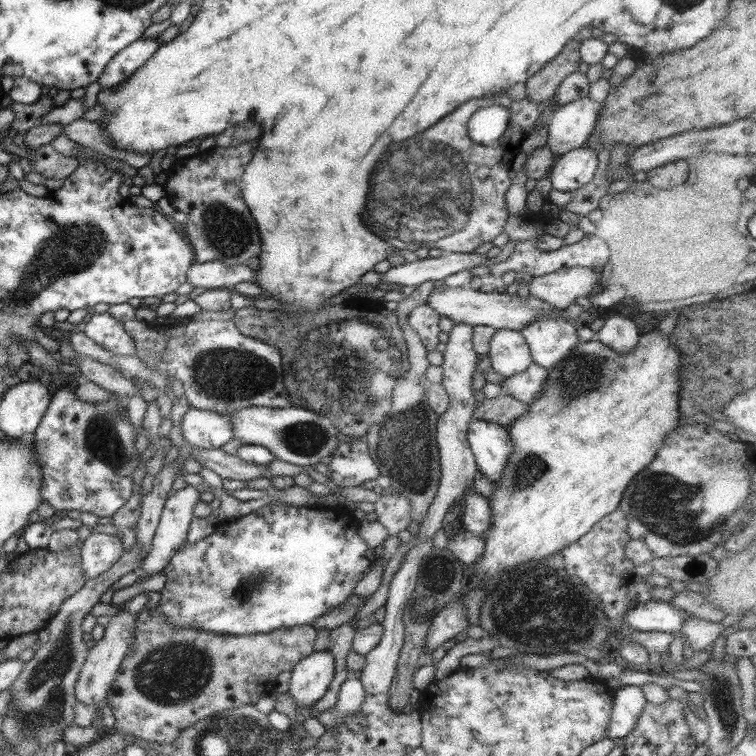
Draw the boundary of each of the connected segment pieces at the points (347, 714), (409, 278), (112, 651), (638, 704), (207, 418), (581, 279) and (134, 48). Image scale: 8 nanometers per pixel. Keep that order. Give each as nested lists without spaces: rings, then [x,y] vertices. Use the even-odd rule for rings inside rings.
[[[350,676],[340,685],[333,708],[317,714],[317,721],[325,728],[338,729],[338,724],[351,718],[364,700],[365,694],[360,680]]]
[[[443,251],[439,257],[406,261],[401,265],[390,267],[381,274],[381,283],[400,284],[401,286],[417,286],[434,281],[440,283],[443,278],[461,270],[469,270],[473,266],[485,264],[486,257],[475,253],[451,253]]]
[[[121,608],[116,614],[111,617],[109,625],[104,628],[103,637],[88,650],[88,654],[79,674],[77,674],[77,680],[73,684],[73,694],[77,701],[85,706],[96,706],[103,699],[105,699],[105,692],[107,688],[111,686],[113,679],[115,678],[115,672],[121,665],[124,655],[126,654],[129,643],[130,634],[134,629],[135,618],[133,614],[129,614]]]
[[[624,685],[612,692],[612,708],[606,738],[611,741],[615,738],[624,740],[635,727],[646,701],[638,686]]]
[[[189,407],[181,417],[179,430],[185,442],[195,448],[219,449],[233,438],[233,430],[227,416],[193,407]]]
[[[599,268],[559,269],[529,280],[528,294],[564,310],[577,296],[589,297],[593,286],[600,285],[601,275],[603,272]]]
[[[139,38],[122,48],[107,62],[103,72],[97,77],[97,84],[101,89],[120,84],[131,76],[137,67],[151,57],[159,47],[159,43],[153,38]]]

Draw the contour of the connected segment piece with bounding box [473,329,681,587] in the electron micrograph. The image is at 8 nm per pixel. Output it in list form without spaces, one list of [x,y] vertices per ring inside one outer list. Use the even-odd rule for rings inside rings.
[[[653,329],[640,334],[635,348],[627,354],[615,352],[609,346],[605,346],[595,339],[577,342],[567,356],[557,362],[557,365],[549,368],[547,380],[542,385],[543,391],[526,404],[527,411],[523,415],[519,415],[511,425],[505,428],[513,442],[513,451],[501,471],[497,485],[492,486],[491,497],[488,499],[491,508],[491,528],[483,531],[483,553],[479,554],[479,559],[475,561],[475,571],[473,572],[473,576],[479,582],[479,587],[483,587],[486,580],[499,574],[501,570],[511,569],[511,566],[531,562],[531,560],[543,560],[555,552],[560,552],[571,542],[577,542],[595,522],[618,508],[621,492],[627,488],[627,484],[635,474],[643,470],[655,457],[655,453],[663,445],[665,435],[679,424],[679,365],[681,365],[681,356],[677,352],[677,348],[671,344],[669,336],[661,333],[658,329]]]

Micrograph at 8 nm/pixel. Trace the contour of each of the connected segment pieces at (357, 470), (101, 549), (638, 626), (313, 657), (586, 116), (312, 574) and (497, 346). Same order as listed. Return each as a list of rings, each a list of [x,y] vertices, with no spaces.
[[[364,437],[339,442],[328,467],[325,476],[333,480],[337,488],[359,487],[365,480],[375,480],[379,476],[379,467],[369,456]]]
[[[91,532],[80,547],[81,573],[86,580],[99,577],[119,560],[124,548],[118,537]]]
[[[649,599],[629,610],[622,619],[622,624],[638,632],[677,634],[686,616],[689,614],[668,602]]]
[[[329,651],[312,652],[290,670],[288,694],[299,713],[303,714],[325,694],[333,678],[333,662]]]
[[[586,97],[555,110],[548,122],[545,146],[554,155],[583,148],[595,127],[600,108],[601,104]]]
[[[271,502],[251,511],[246,515],[242,515],[237,519],[228,522],[223,529],[205,536],[201,540],[185,543],[173,553],[169,563],[163,569],[163,577],[165,583],[161,591],[159,591],[159,601],[154,605],[167,624],[179,629],[192,629],[215,634],[255,634],[269,633],[277,629],[287,629],[311,625],[315,620],[328,613],[331,608],[340,606],[347,598],[352,595],[355,585],[363,576],[369,572],[373,566],[375,558],[373,558],[373,550],[369,548],[365,541],[357,534],[357,521],[349,514],[348,510],[335,504],[330,506],[317,507],[310,509],[307,507],[294,507],[279,502]]]
[[[501,328],[491,335],[488,344],[490,368],[503,377],[525,371],[532,358],[527,343],[516,330]]]

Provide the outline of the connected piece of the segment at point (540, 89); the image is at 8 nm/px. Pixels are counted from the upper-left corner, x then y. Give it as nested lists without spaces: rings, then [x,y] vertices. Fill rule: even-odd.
[[[578,37],[567,41],[555,58],[546,62],[531,78],[524,82],[526,99],[529,102],[540,104],[544,100],[551,99],[560,82],[568,74],[578,70],[580,64],[579,45]]]

